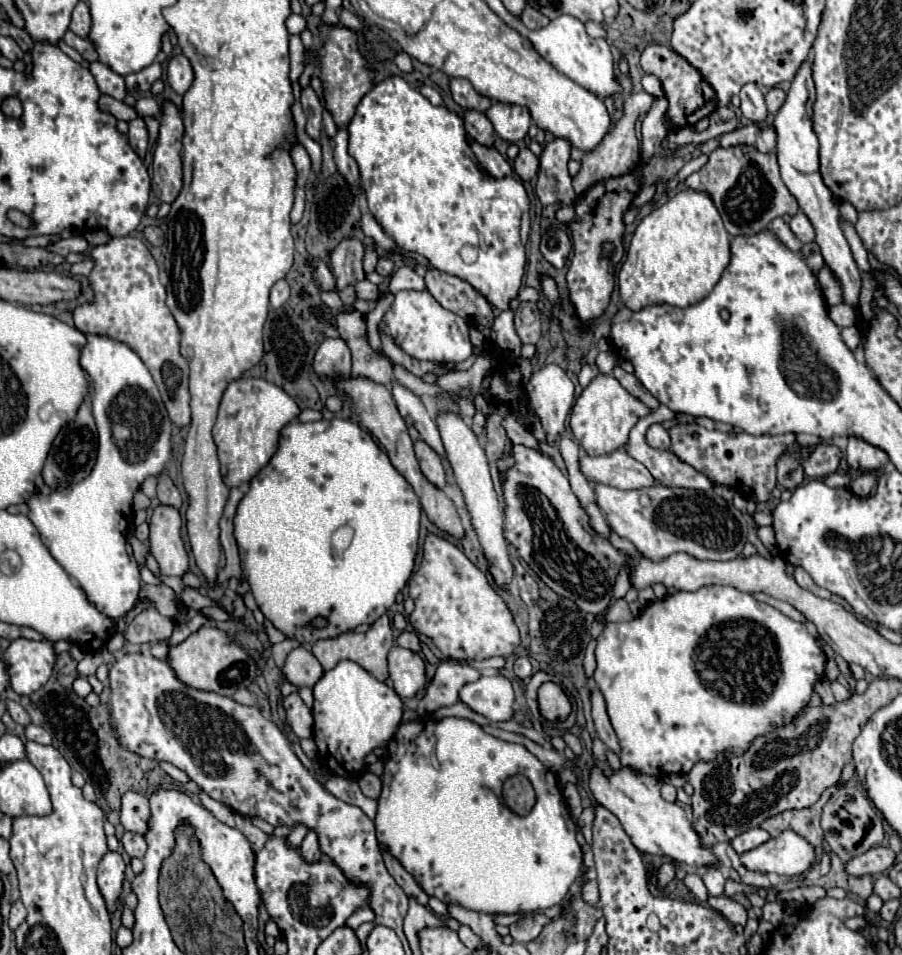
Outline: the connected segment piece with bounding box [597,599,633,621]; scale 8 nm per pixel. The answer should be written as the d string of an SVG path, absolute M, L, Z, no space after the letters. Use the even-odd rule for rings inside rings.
M617 599L617 601L611 605L611 609L607 611L607 615L605 615L605 617L599 615L597 619L607 619L607 621L631 621L633 615L631 615L631 611L629 611L627 601L625 601L625 599Z

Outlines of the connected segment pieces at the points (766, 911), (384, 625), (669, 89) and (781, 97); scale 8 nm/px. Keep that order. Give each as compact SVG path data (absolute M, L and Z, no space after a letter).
M766 902L762 907L762 918L771 922L775 927L780 926L783 919L782 904L775 902Z
M383 615L381 619L377 619L369 631L365 633L343 633L335 639L325 639L325 641L317 641L313 645L313 655L319 659L319 663L323 665L325 671L333 669L339 661L349 659L355 661L357 665L361 665L365 671L369 671L375 679L379 681L387 681L389 679L389 671L387 671L387 653L393 647L393 631L391 631L391 619L387 615Z
M649 45L643 55L641 55L641 67L645 73L653 73L661 79L663 91L669 99L669 109L667 109L667 117L669 121L681 129L687 125L697 123L701 117L707 117L709 113L715 111L715 91L709 87L709 83L699 75L699 71L695 67L691 67L681 55L677 55L671 47L665 45Z
M771 87L769 91L767 91L767 95L765 95L765 101L767 101L767 109L769 109L769 113L777 113L779 111L779 107L783 105L783 101L785 101L785 91L781 89L781 87Z

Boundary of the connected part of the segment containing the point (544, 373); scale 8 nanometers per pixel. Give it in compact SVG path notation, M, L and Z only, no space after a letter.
M545 365L531 375L525 389L543 425L547 443L555 445L561 439L565 419L575 401L573 381L559 365Z

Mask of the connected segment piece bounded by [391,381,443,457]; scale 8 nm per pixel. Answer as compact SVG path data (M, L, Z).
M393 381L391 393L393 393L397 409L403 415L405 423L413 425L419 431L421 439L427 441L443 457L443 443L439 443L439 431L435 427L435 421L427 415L421 399L415 393L411 393L407 387L397 383L397 381Z

